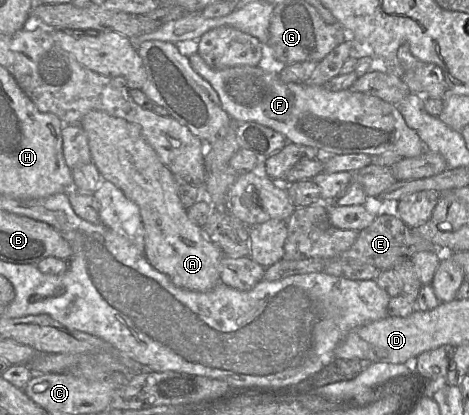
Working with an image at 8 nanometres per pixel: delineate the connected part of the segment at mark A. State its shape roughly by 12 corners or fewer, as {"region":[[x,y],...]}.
{"region":[[80,126],[101,179],[139,207],[144,253],[179,288],[220,283],[224,254],[139,126]]}

